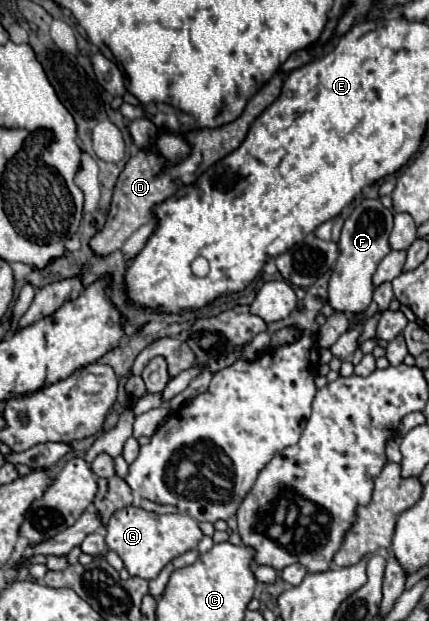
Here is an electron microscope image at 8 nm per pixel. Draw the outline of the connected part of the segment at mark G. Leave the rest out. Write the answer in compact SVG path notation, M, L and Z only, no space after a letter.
M127 506L123 510L117 510L109 518L105 542L109 550L119 554L119 558L125 562L125 568L129 570L131 576L151 580L173 558L185 554L187 550L195 550L201 538L203 538L203 532L199 530L199 524L187 514L159 516L153 512L145 512L143 508L137 508L137 506Z

